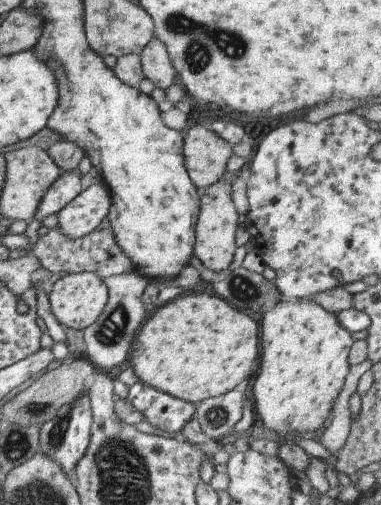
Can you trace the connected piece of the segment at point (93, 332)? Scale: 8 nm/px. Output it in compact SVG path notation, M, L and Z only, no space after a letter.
M139 273L110 275L102 280L108 288L108 302L98 317L98 320L84 329L84 342L86 342L86 358L98 370L114 370L124 360L129 358L132 342L136 338L140 326L144 324L146 310L142 295L151 281Z

